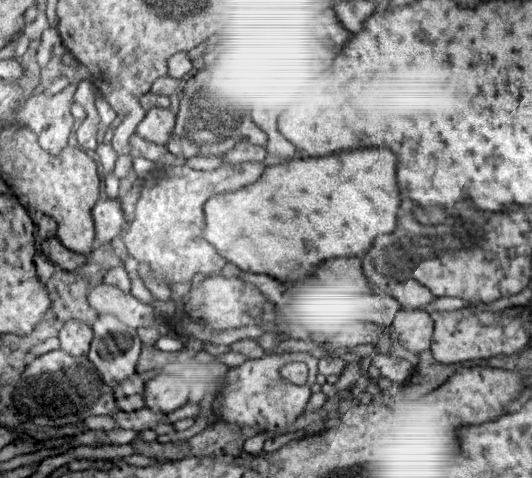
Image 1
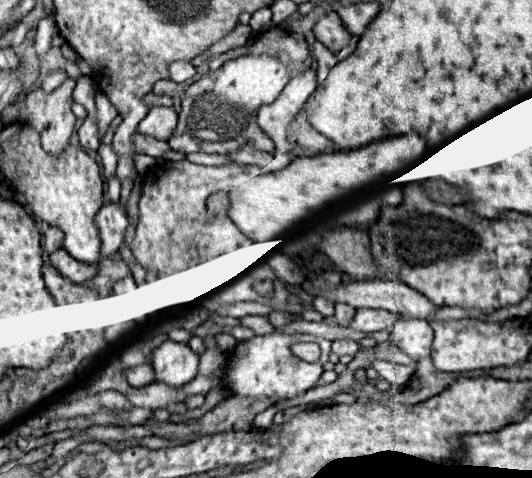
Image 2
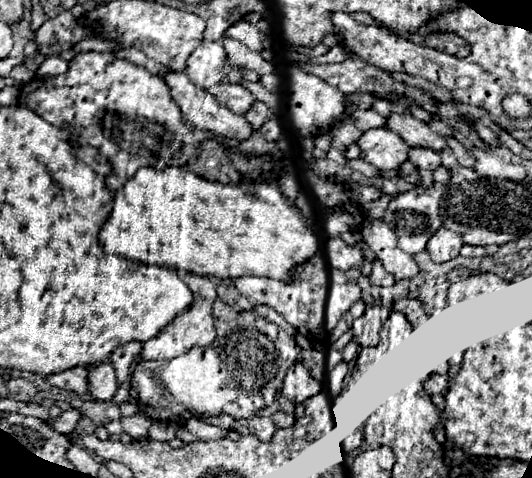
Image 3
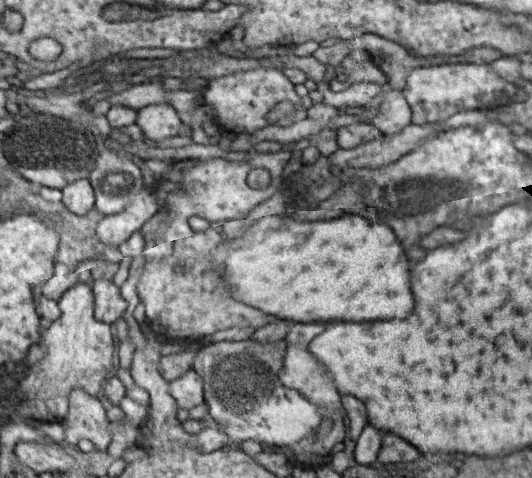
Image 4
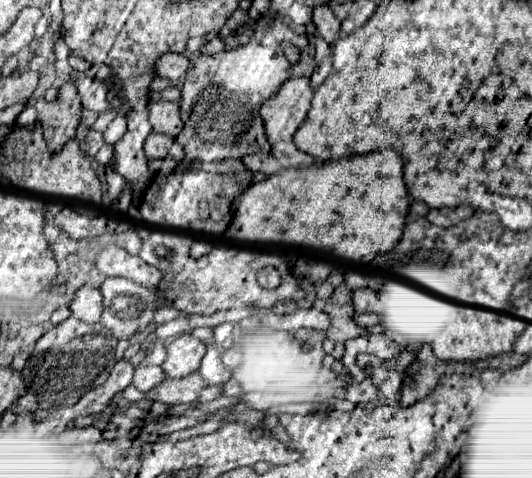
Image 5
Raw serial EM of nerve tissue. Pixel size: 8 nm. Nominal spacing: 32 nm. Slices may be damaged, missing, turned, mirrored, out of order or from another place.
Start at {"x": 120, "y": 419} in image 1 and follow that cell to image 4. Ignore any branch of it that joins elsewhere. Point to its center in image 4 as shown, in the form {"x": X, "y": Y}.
{"x": 136, "y": 97}

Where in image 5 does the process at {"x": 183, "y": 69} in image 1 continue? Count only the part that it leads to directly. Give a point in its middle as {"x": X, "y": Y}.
{"x": 173, "y": 66}

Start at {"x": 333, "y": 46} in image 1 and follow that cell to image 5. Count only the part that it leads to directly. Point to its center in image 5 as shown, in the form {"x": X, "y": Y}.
{"x": 327, "y": 25}

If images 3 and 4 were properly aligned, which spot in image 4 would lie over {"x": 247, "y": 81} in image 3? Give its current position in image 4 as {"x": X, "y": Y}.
{"x": 347, "y": 116}

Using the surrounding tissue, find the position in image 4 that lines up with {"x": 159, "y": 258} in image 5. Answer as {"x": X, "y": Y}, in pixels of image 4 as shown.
{"x": 158, "y": 224}

